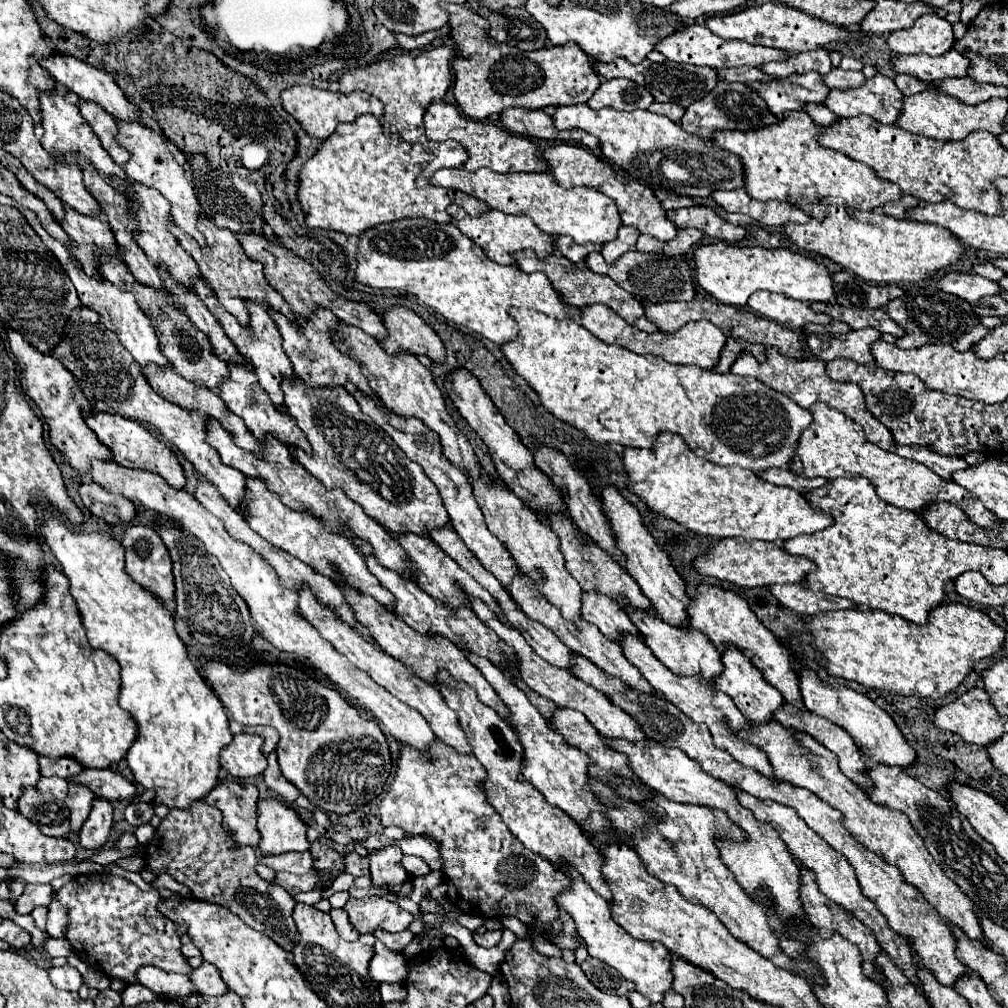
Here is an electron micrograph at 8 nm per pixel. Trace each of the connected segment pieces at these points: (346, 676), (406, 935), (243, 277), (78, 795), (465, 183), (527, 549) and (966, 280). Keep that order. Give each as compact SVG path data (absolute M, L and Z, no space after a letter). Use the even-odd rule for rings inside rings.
M98 458L92 460L88 480L100 484L104 490L124 494L126 498L130 498L138 506L146 506L150 510L156 510L160 514L180 520L182 526L188 532L192 532L206 546L206 550L220 560L220 566L224 568L224 572L232 580L232 588L246 600L252 620L254 620L254 626L260 630L260 634L270 644L274 644L282 652L296 654L296 656L310 660L314 664L314 668L322 670L322 674L326 674L342 692L346 692L350 698L354 698L362 706L366 706L374 714L374 718L398 742L410 744L416 750L428 750L430 740L434 740L434 732L428 726L428 722L424 720L424 716L416 708L410 708L408 704L398 700L384 686L376 684L366 672L362 672L360 668L350 664L346 660L346 656L342 656L328 640L324 640L318 634L318 630L302 616L302 612L298 608L298 594L288 590L286 586L282 586L274 568L270 568L270 564L266 564L266 560L262 560L262 556L258 556L258 552L254 552L248 544L232 538L226 532L222 520L218 520L214 514L210 514L192 494L188 494L184 488L170 486L162 476L158 476L154 472L124 468L114 462L98 460Z
M378 930L378 932L374 932L374 936L382 942L382 944L386 944L388 948L392 948L392 950L404 950L406 948L406 944L414 938L414 934L410 932L410 930L402 930L402 932L396 932L396 934L392 934L392 932L386 932L386 930Z
M206 220L204 222L204 238L206 238L206 246L200 246L194 238L190 238L188 234L184 234L176 224L170 224L170 232L178 238L180 246L196 260L196 264L200 266L202 278L210 284L210 288L214 290L214 294L218 296L220 304L230 310L230 314L234 314L240 324L248 324L248 310L244 306L244 300L252 300L252 302L270 302L276 310L280 310L282 314L290 316L292 320L296 318L294 312L290 310L290 306L286 304L286 300L282 300L282 296L278 296L278 292L274 292L274 288L268 284L266 276L264 276L264 268L262 264L258 264L256 260L248 258L246 252L242 250L242 246L238 244L238 238L226 230L216 226L214 220Z
M70 782L70 790L68 790L68 798L66 798L66 806L70 808L70 822L72 822L72 830L78 832L84 824L84 820L90 814L92 808L92 798L94 792L90 788L86 788L84 784L78 782Z
M450 168L450 170L438 170L430 182L434 186L456 188L470 196L476 196L494 210L500 210L506 214L530 216L538 224L538 228L542 228L544 232L552 236L568 234L574 238L576 244L612 242L618 238L618 228L622 226L620 212L610 196L590 186L562 188L550 172L546 174L496 174L486 168L476 170L476 172L468 172L464 168Z
M480 474L478 478L468 476L472 484L472 494L476 502L480 504L480 510L486 518L486 524L490 532L506 544L508 552L512 554L514 562L522 572L538 580L538 588L542 588L542 594L556 606L560 608L562 616L566 620L578 620L580 618L580 600L582 600L582 588L578 588L578 582L574 576L564 566L562 552L558 548L558 536L550 530L550 526L544 526L540 516L530 510L524 500L520 500L500 478L492 478L488 474ZM540 576L546 576L546 582L540 582Z
M950 272L936 284L944 292L954 296L962 296L964 300L978 302L984 296L1000 296L1004 290L998 282L990 282L978 274L964 274L964 272Z

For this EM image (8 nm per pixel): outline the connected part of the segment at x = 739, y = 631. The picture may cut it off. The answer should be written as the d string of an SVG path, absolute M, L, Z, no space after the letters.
M700 584L696 588L696 592L690 596L690 606L686 608L686 614L688 614L690 626L702 630L706 634L706 638L720 652L724 650L724 644L730 644L730 646L736 646L738 650L742 650L756 664L756 668L762 672L762 676L782 692L786 702L804 710L798 676L790 668L790 652L780 646L780 642L774 638L774 634L768 628L764 628L764 624L756 618L756 614L750 610L748 602L742 596L734 594L732 590L724 590L722 586Z

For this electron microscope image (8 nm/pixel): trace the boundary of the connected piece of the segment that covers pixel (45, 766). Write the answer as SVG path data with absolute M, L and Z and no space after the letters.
M40 756L40 772L42 776L58 776L58 778L74 778L78 776L78 772L84 770L84 766L80 762L76 762L70 756L60 756L60 758L48 758L48 756Z

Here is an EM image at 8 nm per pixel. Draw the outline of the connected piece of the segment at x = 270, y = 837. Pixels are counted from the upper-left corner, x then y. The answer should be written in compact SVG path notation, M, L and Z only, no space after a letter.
M260 800L258 832L262 836L258 842L262 856L276 856L276 854L284 854L284 852L304 852L310 848L310 844L306 840L306 824L298 818L298 814L292 808L286 808L278 800Z

